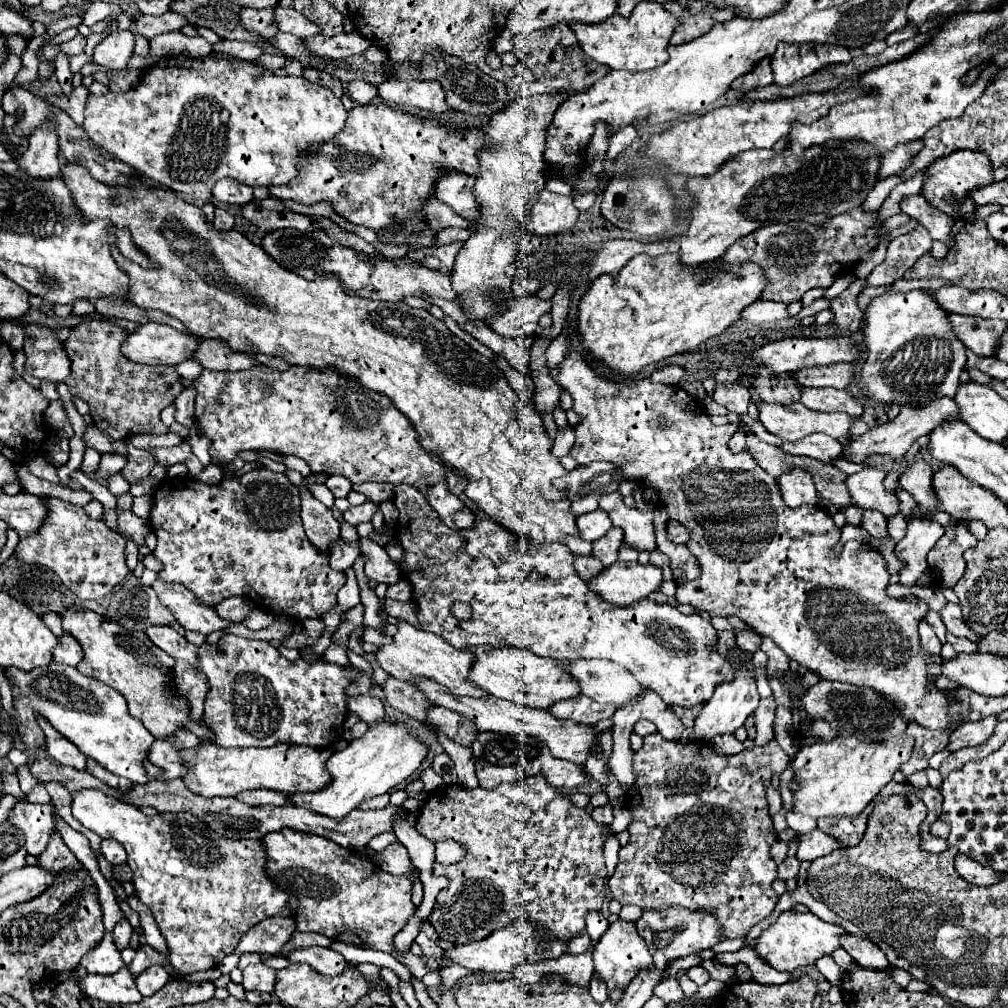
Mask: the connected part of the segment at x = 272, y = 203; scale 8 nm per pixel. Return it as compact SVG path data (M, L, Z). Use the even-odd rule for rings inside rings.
M276 197L250 201L246 207L242 207L242 217L250 221L252 225L262 227L266 233L276 231L276 229L298 229L302 233L322 229L308 215L300 215L284 207L284 203L278 201Z

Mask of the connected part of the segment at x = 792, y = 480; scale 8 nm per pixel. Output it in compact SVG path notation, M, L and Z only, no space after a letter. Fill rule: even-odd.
M792 469L782 473L778 479L780 495L788 507L798 507L804 503L818 503L818 493L814 487L814 481L808 471L804 469Z

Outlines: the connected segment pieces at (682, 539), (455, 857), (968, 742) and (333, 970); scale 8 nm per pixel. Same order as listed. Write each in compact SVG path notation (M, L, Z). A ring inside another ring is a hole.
M670 523L670 525L668 525L668 537L670 537L674 543L688 543L688 539L690 539L686 527L680 525L680 523Z
M454 839L436 841L436 863L450 865L462 861L466 857L466 847Z
M990 715L982 721L970 721L962 727L958 727L952 735L950 735L950 745L946 747L948 751L958 751L964 747L976 747L982 745L996 729L998 725L998 715Z
M308 947L300 949L288 955L290 963L308 963L312 969L316 969L322 975L338 975L346 971L346 965L350 965L340 953L334 953L326 947Z

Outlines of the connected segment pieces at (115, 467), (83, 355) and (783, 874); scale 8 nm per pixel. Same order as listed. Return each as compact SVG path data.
M102 453L100 463L98 463L96 477L106 481L110 475L120 473L120 471L126 467L126 459L128 459L128 457L122 455L122 453Z
M92 319L76 325L66 341L72 373L64 379L64 383L74 397L88 403L94 425L112 439L128 439L142 433L168 433L168 427L160 419L160 411L182 393L180 375L170 365L148 367L126 361L122 353L118 353L126 333L128 331L103 320Z
M794 837L790 843L792 843L792 857L786 857L786 859L784 859L784 863L780 863L780 865L778 865L778 877L780 877L780 879L796 877L796 875L798 875L798 869L800 869L800 861L796 859L798 837Z

